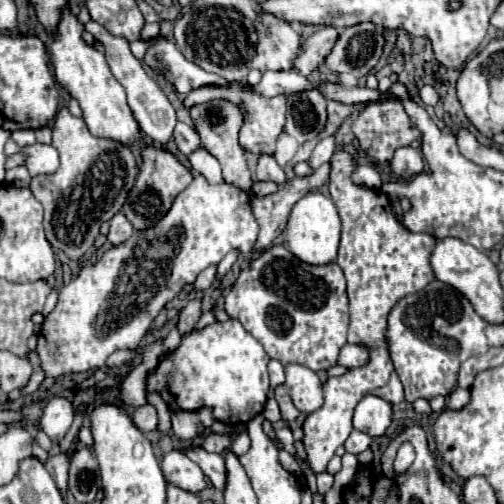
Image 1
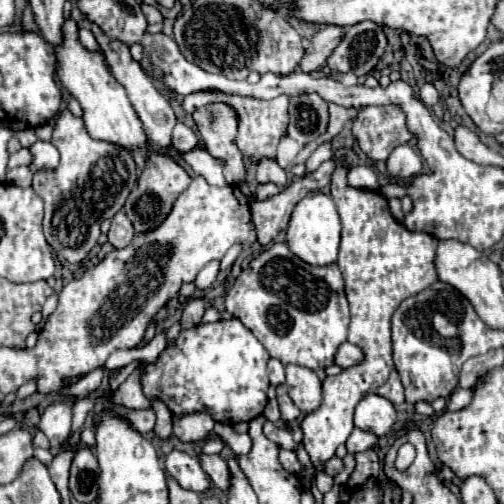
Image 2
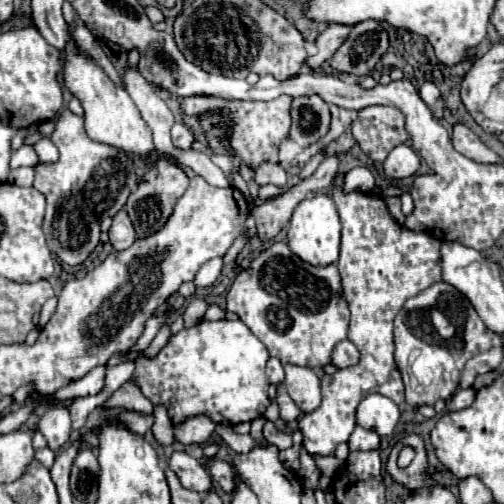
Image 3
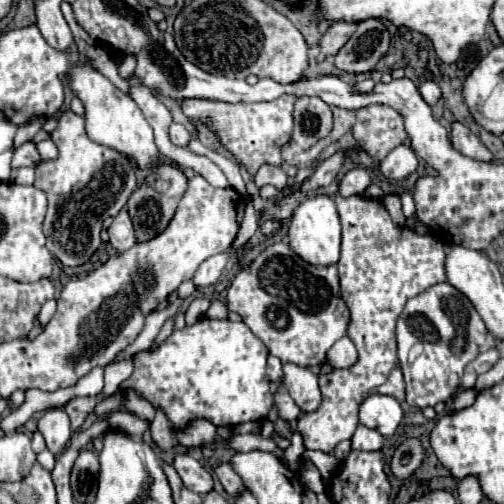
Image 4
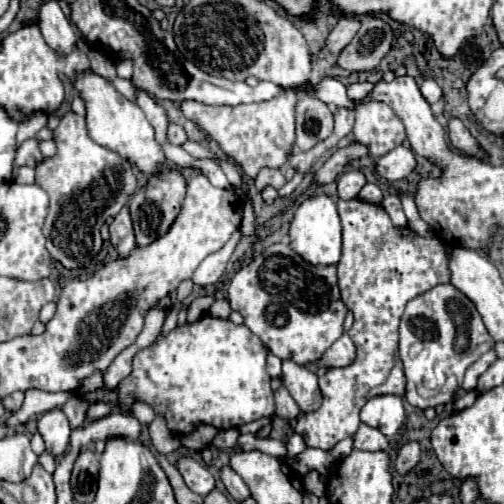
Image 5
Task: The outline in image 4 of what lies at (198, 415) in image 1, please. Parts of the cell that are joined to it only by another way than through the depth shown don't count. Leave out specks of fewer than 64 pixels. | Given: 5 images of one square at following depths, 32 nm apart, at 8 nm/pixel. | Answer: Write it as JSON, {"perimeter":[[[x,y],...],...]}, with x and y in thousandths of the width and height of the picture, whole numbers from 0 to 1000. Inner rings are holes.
{"perimeter":[[[385,833],[369,853],[349,857],[349,865],[361,885],[401,889],[429,873],[429,845],[417,841],[413,833]]]}

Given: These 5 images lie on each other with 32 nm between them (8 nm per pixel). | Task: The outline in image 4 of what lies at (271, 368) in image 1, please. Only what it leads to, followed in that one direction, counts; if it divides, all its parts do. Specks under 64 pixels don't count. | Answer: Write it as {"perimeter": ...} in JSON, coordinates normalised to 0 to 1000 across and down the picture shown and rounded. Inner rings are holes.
{"perimeter":[[[532,706],[532,746],[536,754],[560,754],[560,718],[548,706]]]}

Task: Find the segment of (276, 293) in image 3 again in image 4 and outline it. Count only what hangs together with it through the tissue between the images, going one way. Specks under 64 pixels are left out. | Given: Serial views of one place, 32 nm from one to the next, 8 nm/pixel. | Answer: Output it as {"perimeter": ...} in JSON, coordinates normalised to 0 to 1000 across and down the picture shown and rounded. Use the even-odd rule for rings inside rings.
{"perimeter":[[[571,484],[532,488],[496,528],[476,536],[452,571],[452,611],[472,619],[484,643],[524,679],[540,706],[552,706],[563,722],[583,718],[591,726],[635,726],[647,714],[651,690],[687,663],[690,611],[675,591],[675,563],[667,528],[619,528],[603,520]]]}

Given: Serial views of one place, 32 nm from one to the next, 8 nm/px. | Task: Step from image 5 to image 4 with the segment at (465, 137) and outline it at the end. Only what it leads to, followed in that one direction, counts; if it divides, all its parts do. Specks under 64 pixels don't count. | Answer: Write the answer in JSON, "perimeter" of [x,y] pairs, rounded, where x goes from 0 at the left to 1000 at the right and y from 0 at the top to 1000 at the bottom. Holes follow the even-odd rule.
{"perimeter":[[[897,242],[897,254],[893,254],[893,282],[897,290],[929,310],[929,313],[940,313],[940,317],[956,317],[956,321],[972,321],[976,317],[976,302],[948,278],[948,270],[940,270],[921,246],[913,242]]]}

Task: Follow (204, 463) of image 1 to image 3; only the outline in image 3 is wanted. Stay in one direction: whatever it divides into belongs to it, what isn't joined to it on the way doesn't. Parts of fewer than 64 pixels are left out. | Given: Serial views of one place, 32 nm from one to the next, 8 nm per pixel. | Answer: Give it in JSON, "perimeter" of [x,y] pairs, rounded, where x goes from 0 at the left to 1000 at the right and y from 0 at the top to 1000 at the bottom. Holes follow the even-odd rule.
{"perimeter":[[[425,913],[425,917],[417,917],[413,937],[417,937],[421,948],[440,964],[444,976],[460,980],[460,976],[468,972],[476,948],[468,944],[468,937],[464,937],[464,929],[460,929],[456,921],[448,921],[448,917],[440,917],[440,913]]]}

